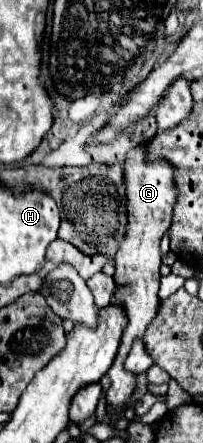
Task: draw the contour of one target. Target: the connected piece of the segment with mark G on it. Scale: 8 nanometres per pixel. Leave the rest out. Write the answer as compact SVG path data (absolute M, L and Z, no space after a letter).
M145 145L129 151L125 157L125 163L123 163L123 181L125 181L125 197L127 197L127 227L125 227L125 239L121 241L119 251L115 255L115 275L113 277L117 279L117 283L121 287L115 293L113 303L119 303L125 307L127 327L123 331L115 363L109 369L111 387L107 391L107 405L113 415L123 413L121 407L135 389L137 375L123 369L127 353L129 353L133 341L137 337L143 337L143 331L147 329L151 319L155 319L157 309L159 309L159 299L157 299L159 279L161 279L161 275L157 273L159 265L161 265L159 241L171 225L173 207L175 207L175 199L177 199L173 169L175 167L167 159L151 161L145 155Z

